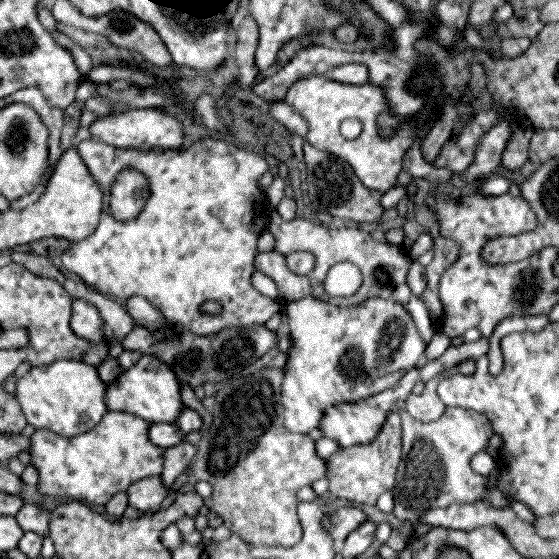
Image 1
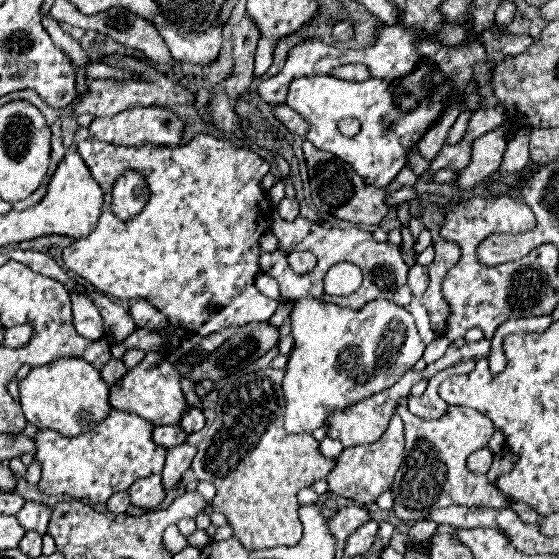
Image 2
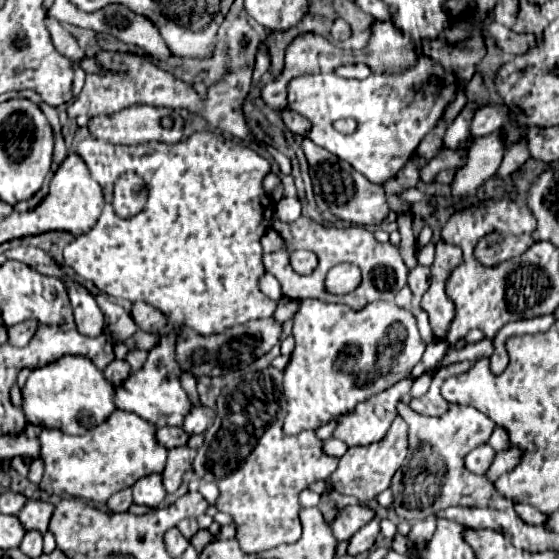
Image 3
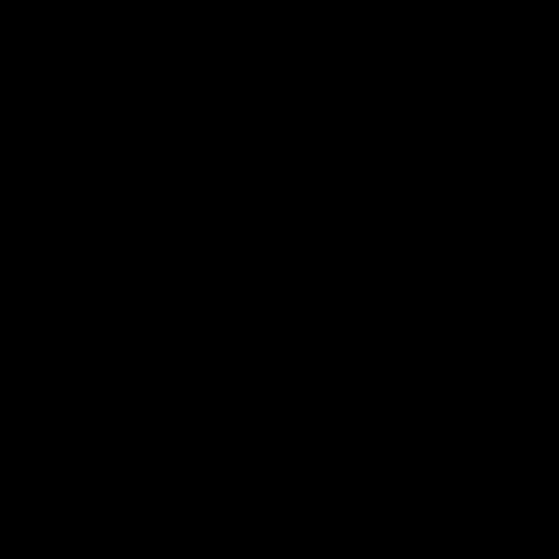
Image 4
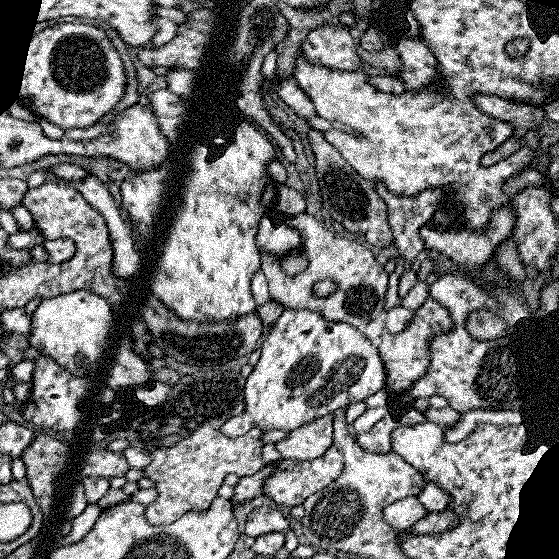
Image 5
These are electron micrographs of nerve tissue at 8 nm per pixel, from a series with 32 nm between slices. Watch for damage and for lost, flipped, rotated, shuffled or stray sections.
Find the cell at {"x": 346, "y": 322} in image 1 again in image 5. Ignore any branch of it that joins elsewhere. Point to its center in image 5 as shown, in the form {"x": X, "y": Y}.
{"x": 300, "y": 371}

